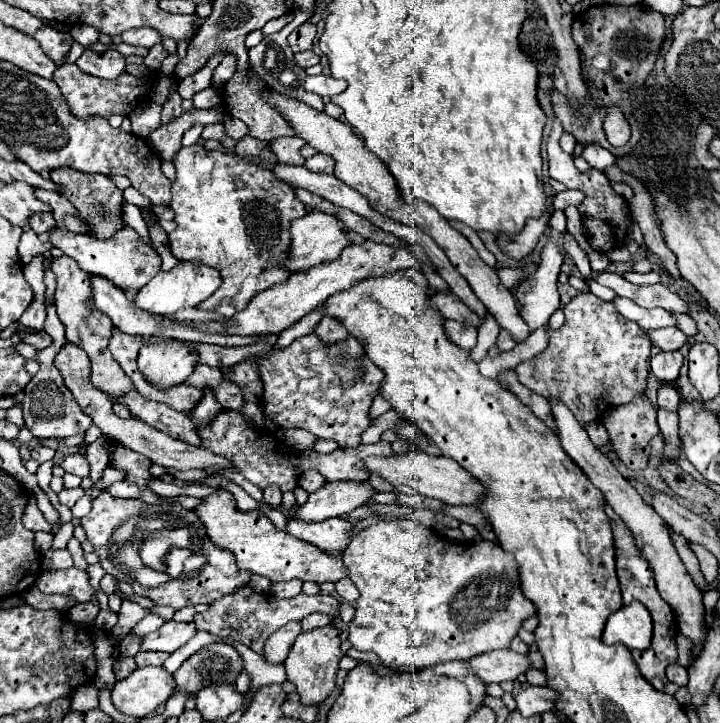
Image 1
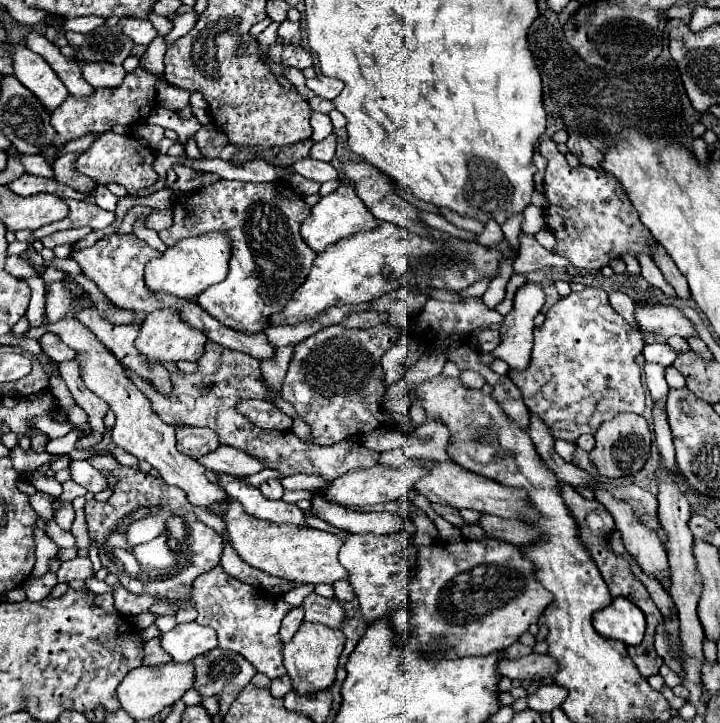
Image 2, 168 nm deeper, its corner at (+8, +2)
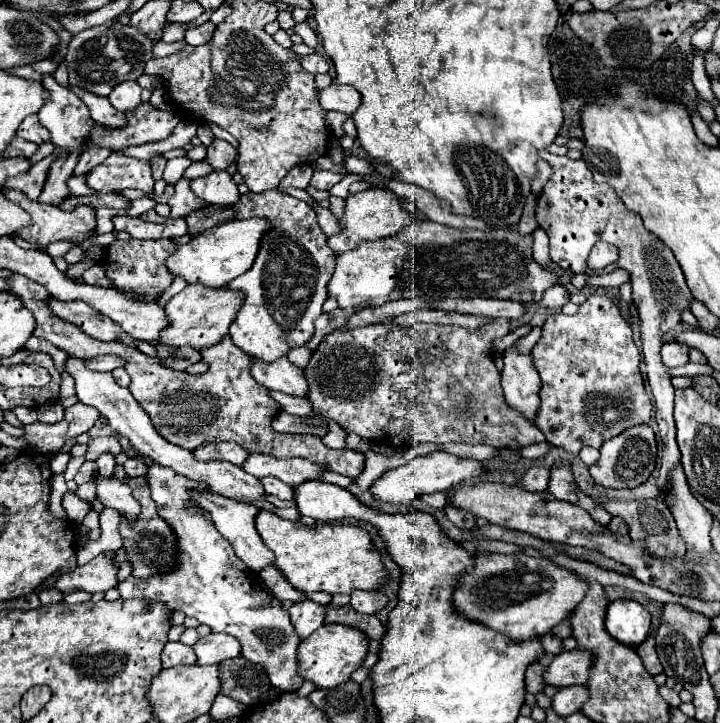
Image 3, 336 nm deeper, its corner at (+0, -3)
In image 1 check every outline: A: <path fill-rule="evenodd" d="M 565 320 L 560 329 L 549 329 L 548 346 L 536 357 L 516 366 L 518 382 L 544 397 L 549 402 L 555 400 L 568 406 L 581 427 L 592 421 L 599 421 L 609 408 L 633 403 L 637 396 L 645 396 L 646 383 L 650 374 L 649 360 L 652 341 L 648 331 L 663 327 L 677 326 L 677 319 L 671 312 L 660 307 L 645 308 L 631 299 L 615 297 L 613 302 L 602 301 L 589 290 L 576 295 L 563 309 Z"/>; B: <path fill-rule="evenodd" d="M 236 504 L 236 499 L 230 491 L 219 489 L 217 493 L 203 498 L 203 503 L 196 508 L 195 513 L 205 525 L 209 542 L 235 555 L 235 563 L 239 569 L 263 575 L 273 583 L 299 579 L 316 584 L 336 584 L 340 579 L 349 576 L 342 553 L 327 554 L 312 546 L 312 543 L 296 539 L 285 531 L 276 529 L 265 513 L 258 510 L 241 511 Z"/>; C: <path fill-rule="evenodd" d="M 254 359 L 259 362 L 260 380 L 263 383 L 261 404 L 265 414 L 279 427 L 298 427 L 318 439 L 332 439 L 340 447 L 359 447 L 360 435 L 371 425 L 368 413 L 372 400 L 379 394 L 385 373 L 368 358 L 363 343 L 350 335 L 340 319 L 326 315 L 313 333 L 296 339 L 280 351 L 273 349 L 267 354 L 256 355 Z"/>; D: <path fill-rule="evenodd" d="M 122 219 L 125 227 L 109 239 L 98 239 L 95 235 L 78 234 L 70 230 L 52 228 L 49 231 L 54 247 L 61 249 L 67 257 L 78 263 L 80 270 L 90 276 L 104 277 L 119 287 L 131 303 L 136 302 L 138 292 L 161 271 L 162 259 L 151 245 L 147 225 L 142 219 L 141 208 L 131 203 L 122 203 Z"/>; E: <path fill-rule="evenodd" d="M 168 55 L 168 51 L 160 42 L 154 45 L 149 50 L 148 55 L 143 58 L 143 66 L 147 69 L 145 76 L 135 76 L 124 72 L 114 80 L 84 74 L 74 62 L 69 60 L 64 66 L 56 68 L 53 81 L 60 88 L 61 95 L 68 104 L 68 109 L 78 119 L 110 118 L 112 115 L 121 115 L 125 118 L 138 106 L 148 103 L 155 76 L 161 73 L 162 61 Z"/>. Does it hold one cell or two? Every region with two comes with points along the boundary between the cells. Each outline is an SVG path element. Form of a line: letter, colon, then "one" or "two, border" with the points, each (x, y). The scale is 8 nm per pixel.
A: two, border (613, 302), (612, 304), (626, 318), (634, 321), (647, 331)
B: one
C: two, border (313, 333), (326, 342), (333, 342), (350, 336)
D: two, border (125, 226), (129, 225), (143, 240), (150, 244)
E: one

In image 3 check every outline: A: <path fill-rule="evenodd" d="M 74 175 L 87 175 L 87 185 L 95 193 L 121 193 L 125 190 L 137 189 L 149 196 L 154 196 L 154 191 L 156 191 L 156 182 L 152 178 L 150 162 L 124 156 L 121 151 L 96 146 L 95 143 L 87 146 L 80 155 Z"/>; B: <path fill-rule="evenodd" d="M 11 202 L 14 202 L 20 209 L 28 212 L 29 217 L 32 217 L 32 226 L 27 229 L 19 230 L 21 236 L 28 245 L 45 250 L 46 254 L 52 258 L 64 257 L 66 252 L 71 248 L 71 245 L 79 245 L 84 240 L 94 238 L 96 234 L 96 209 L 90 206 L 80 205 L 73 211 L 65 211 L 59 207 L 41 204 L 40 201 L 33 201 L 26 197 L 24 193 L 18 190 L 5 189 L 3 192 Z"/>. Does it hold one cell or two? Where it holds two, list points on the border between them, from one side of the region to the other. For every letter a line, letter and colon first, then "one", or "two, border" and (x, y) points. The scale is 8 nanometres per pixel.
A: two, border (113, 151), (104, 161), (86, 174)
B: two, border (71, 244), (66, 240), (60, 240), (51, 242), (43, 249)

